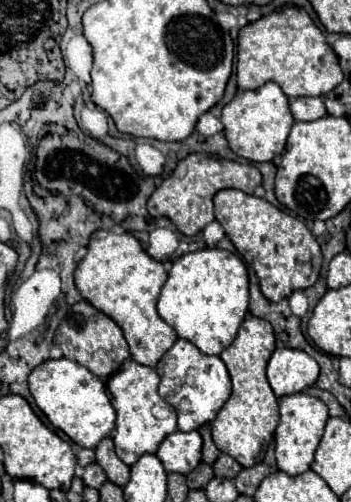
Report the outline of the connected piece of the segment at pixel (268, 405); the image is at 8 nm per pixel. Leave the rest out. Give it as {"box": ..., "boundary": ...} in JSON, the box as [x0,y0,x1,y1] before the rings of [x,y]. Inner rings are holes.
{"box":[211,315,279,467],"boundary":[[[249,315],[241,323],[235,341],[219,355],[231,375],[233,393],[229,401],[223,405],[223,409],[217,413],[215,421],[211,423],[211,431],[219,451],[231,455],[235,461],[241,463],[241,467],[253,467],[263,461],[267,445],[279,423],[277,397],[265,377],[267,361],[273,351],[275,351],[275,335],[271,323]]]}

